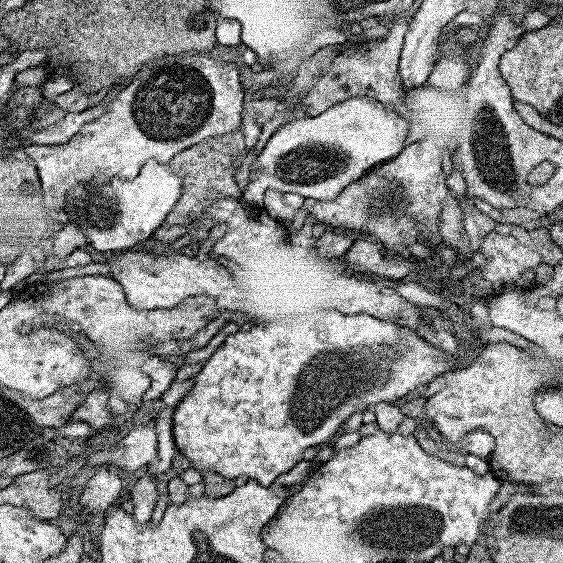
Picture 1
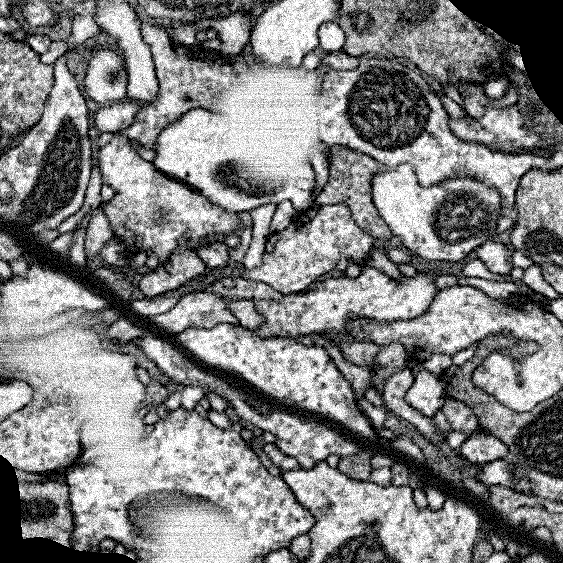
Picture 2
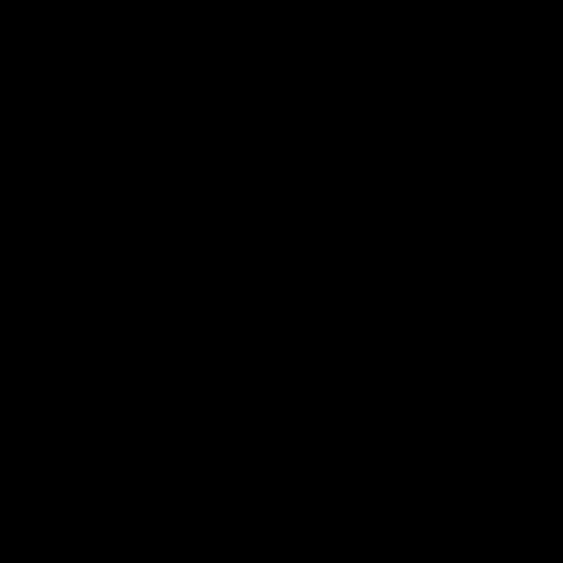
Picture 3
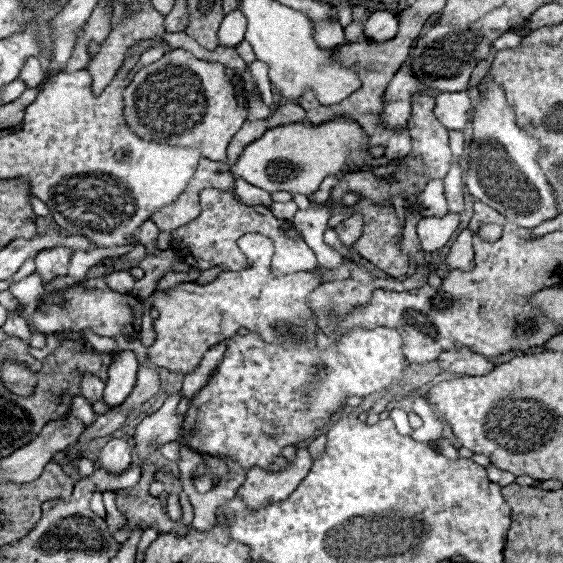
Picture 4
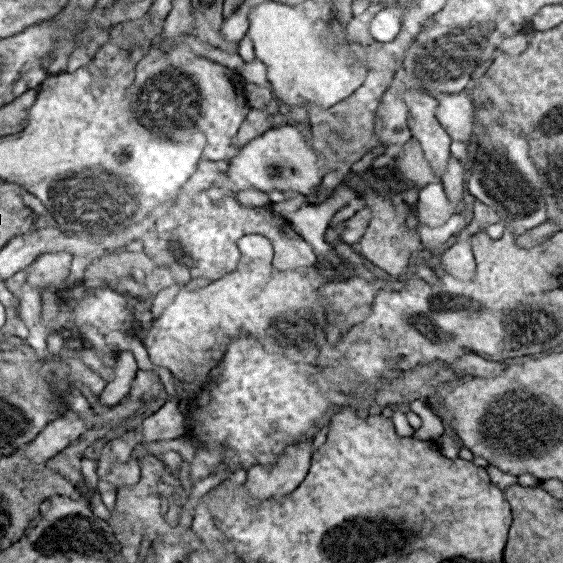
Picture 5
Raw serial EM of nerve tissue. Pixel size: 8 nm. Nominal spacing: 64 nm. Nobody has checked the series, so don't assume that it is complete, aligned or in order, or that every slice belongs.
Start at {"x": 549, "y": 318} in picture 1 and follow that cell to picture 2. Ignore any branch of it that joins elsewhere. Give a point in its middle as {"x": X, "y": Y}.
{"x": 45, "y": 292}

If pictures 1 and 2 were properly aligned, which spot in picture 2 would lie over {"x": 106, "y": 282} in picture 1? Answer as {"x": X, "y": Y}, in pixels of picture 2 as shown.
{"x": 449, "y": 292}

